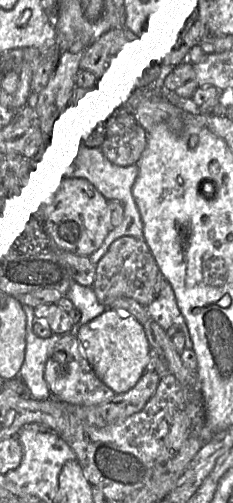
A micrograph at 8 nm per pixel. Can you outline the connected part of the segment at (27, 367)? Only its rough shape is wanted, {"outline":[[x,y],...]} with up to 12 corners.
{"outline":[[33,307],[26,316],[26,348],[19,377],[28,396],[49,399],[45,365],[54,346],[65,334],[47,338],[33,331]]}

